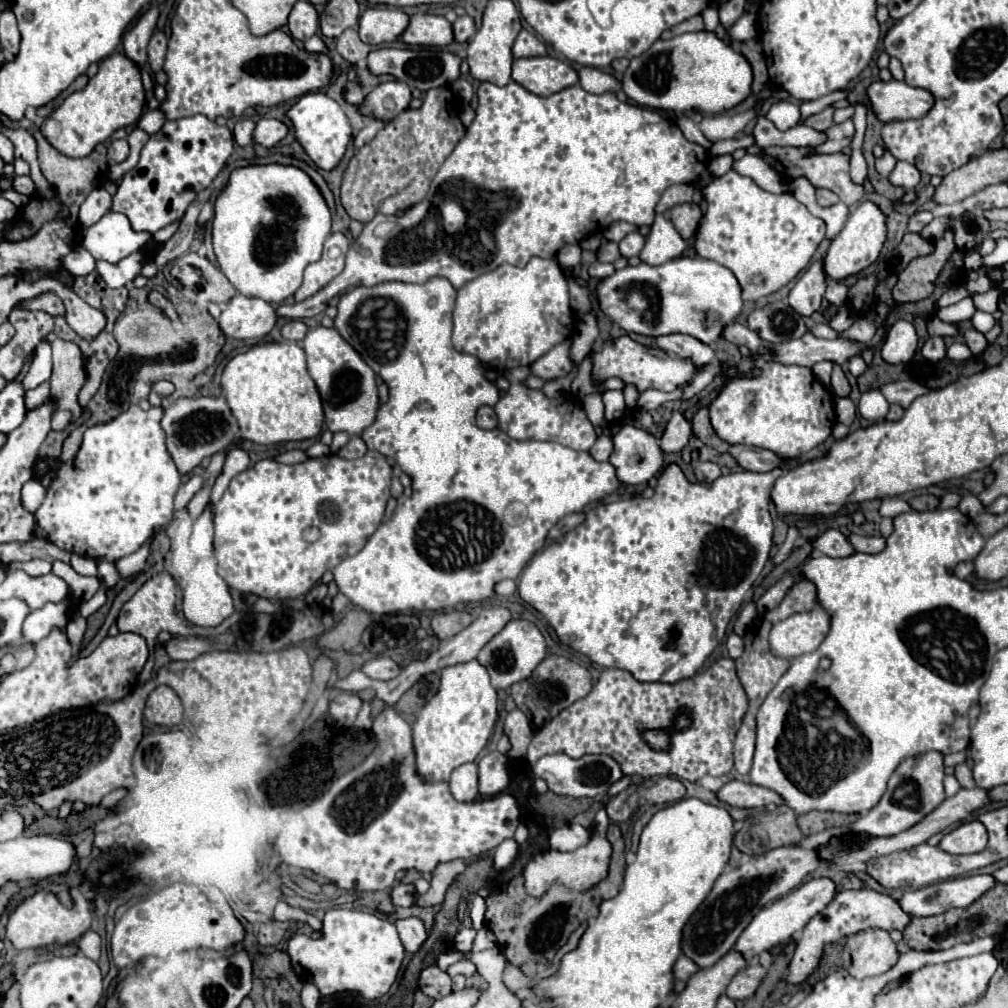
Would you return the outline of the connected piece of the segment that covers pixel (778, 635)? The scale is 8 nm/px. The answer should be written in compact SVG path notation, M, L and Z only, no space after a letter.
M816 607L812 611L794 613L792 617L778 621L770 629L770 651L776 657L798 657L812 653L824 641L830 629L830 615Z

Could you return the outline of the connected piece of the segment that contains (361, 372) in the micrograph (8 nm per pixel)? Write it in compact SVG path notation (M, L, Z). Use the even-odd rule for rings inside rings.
M322 325L310 329L304 337L304 351L308 359L308 373L322 397L326 427L332 433L346 431L350 435L360 435L368 425L372 425L378 411L378 387L374 371L340 337L336 329L326 329Z

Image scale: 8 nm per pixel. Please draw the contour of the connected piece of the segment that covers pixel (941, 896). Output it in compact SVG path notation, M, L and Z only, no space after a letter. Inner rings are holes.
M972 875L940 881L924 889L904 891L896 897L896 901L910 917L930 917L954 907L968 907L994 885L996 881L990 875Z

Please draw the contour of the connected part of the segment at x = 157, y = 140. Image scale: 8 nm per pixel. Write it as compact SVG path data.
M204 115L166 121L144 145L138 165L122 177L112 201L112 211L128 215L132 229L148 233L156 233L168 223L178 221L196 195L222 171L232 155L232 145L232 131Z

